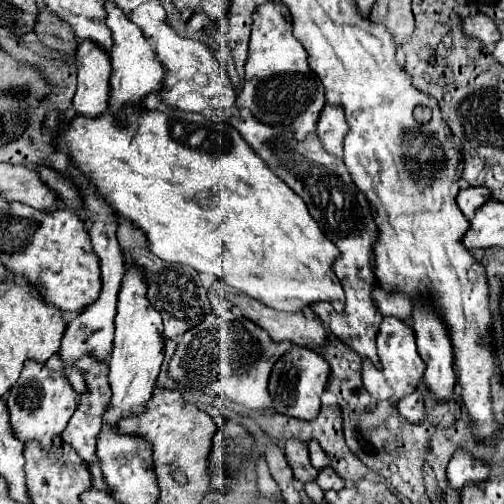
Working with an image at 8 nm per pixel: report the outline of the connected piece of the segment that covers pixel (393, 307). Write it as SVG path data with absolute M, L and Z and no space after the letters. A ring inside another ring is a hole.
M375 287L375 293L373 293L375 301L379 303L379 311L383 315L393 315L401 321L405 321L411 311L413 311L413 305L411 305L411 299L407 299L407 295L401 295L401 293L387 293L383 291L381 287Z

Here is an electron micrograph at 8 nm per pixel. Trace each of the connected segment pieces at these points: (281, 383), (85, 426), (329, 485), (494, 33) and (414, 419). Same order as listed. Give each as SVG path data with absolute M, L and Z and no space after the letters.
M293 347L289 349L273 367L269 379L269 395L273 401L273 409L281 415L311 421L317 417L321 407L321 393L327 385L329 377L329 363L315 351L307 347Z
M83 357L83 359L79 359L79 369L85 373L89 393L81 397L75 415L71 417L71 423L67 425L67 429L63 431L61 437L63 437L63 441L67 445L71 445L77 451L77 455L83 461L93 463L93 461L97 461L97 455L95 455L95 439L97 439L99 429L101 429L101 423L103 423L103 411L105 411L105 407L107 407L107 403L111 399L111 387L109 387L109 381L107 381L107 363L97 363L91 357Z
M331 467L321 469L319 475L315 477L315 483L317 483L323 491L327 491L327 489L335 489L335 491L339 491L339 489L343 489L343 485L345 485L345 481L343 481Z
M473 15L473 17L467 17L467 19L463 21L463 33L465 33L467 37L479 39L485 47L495 45L495 43L501 39L495 21L489 19L487 15Z
M417 389L413 391L411 395L403 397L399 403L397 403L397 409L399 413L411 421L411 423L419 423L423 417L425 417L425 409L423 409L423 393Z

